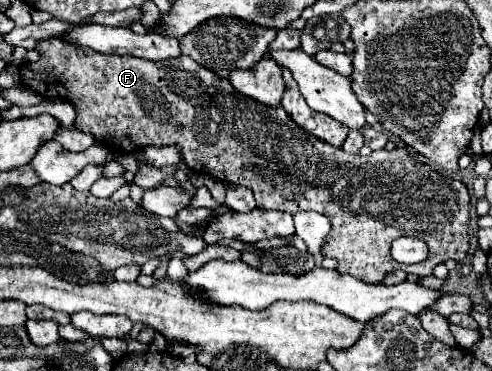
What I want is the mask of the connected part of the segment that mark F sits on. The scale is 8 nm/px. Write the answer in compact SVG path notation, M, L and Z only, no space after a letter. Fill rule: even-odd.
M57 38L41 40L35 50L41 54L39 60L31 64L27 62L19 68L23 86L43 98L63 98L71 102L77 112L77 130L95 136L109 148L123 146L125 138L137 148L179 146L181 156L191 170L197 174L211 174L227 184L251 188L257 208L261 210L279 210L291 216L303 210L313 210L329 216L331 232L325 240L325 256L339 260L337 270L341 274L351 274L371 284L381 282L381 278L395 268L415 276L429 276L437 264L443 264L449 258L463 262L469 252L467 228L471 206L467 186L419 162L419 158L407 148L379 150L369 156L347 154L345 150L333 148L295 126L281 106L277 110L269 110L267 106L237 94L229 80L217 78L217 74L199 66L189 56L153 62L133 56L77 50L77 46L65 46L65 42L57 42ZM401 236L421 238L429 248L427 260L411 266L395 262L389 248L391 242Z

